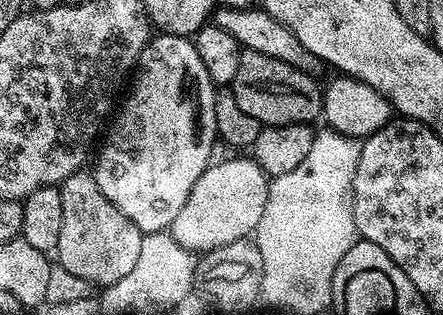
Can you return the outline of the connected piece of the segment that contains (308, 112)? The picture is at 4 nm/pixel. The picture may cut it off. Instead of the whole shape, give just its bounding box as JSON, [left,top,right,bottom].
[230,50,322,127]

